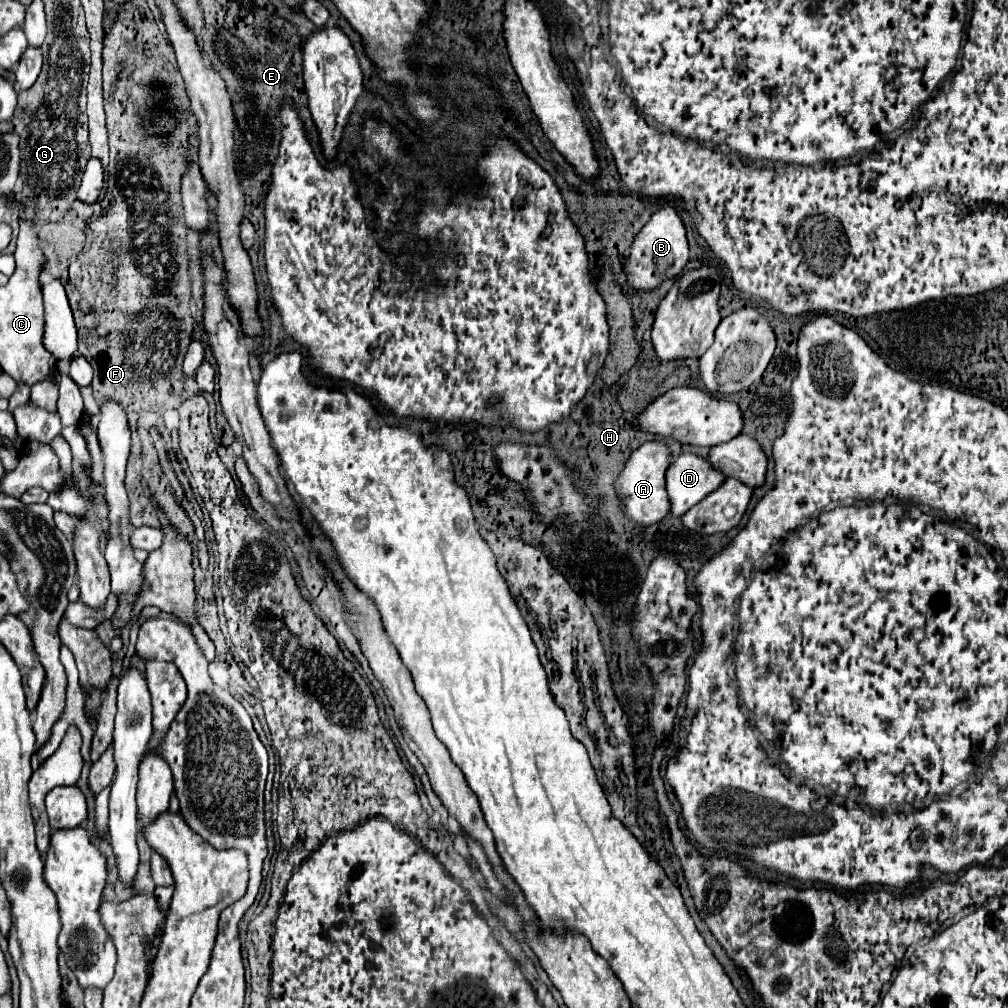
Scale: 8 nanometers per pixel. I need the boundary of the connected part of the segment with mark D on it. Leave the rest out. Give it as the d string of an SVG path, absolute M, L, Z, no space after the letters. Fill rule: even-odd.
M680 454L666 470L666 490L670 498L670 514L682 516L712 490L716 490L726 476L712 468L712 464L696 454Z

